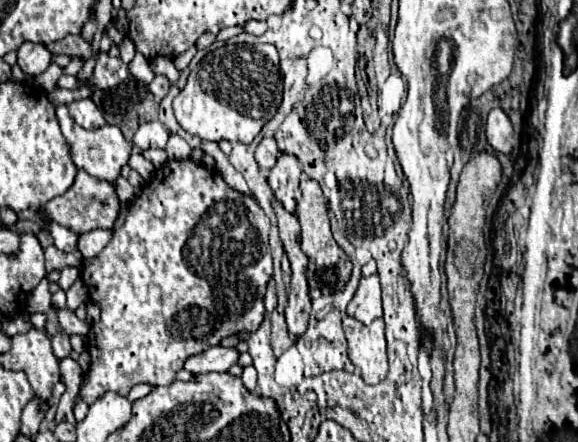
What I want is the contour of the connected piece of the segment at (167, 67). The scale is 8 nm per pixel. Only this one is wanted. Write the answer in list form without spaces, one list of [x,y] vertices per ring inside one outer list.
[[[158,57],[158,59],[152,61],[150,65],[152,65],[152,71],[154,71],[154,73],[166,75],[170,83],[176,83],[176,81],[178,81],[178,75],[180,75],[180,73],[178,73],[178,69],[174,67],[172,59],[168,59],[168,57]]]

